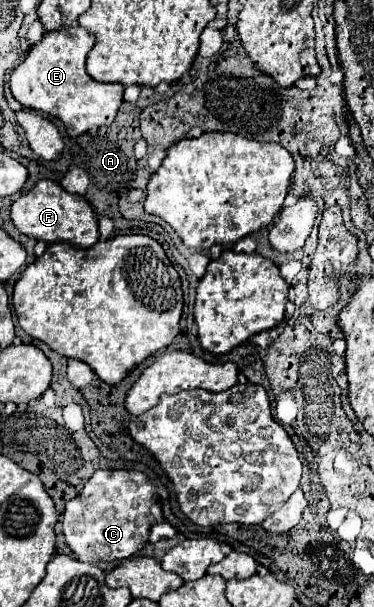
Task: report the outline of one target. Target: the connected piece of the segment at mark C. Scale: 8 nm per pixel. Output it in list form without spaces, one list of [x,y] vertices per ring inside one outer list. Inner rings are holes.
[[[97,470],[93,478],[85,484],[85,488],[67,502],[63,512],[63,536],[73,556],[87,564],[99,562],[117,562],[137,554],[145,544],[155,518],[151,514],[151,506],[157,502],[157,488],[149,480],[147,474],[139,470]]]

